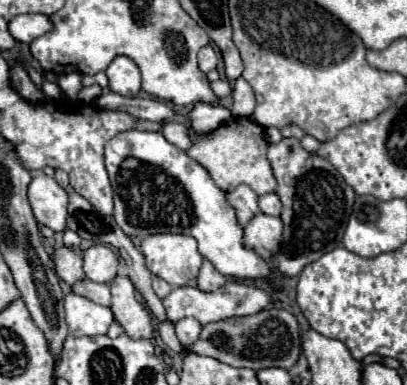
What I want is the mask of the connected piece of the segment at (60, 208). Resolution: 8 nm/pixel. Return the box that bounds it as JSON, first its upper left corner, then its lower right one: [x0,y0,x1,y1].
[28,173,68,231]

